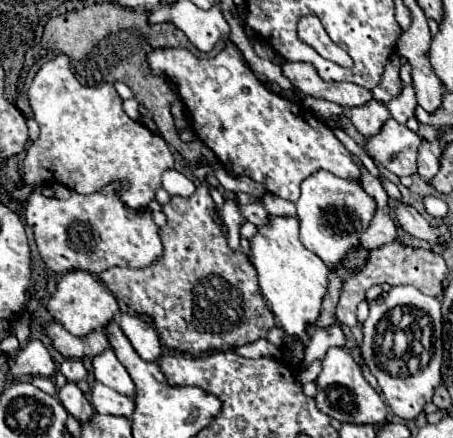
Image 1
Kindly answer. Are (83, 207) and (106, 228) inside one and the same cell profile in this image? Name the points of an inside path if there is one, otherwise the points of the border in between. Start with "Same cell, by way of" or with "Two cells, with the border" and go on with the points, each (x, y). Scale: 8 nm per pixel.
Same cell, by way of (92, 217)

